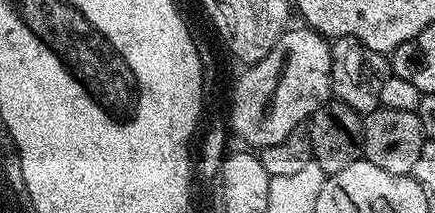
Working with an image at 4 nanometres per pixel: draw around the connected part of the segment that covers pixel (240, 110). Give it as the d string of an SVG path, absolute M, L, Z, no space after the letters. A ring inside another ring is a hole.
M308 26L300 27L286 30L267 58L248 65L233 88L233 109L227 115L232 135L242 136L249 144L258 144L261 150L284 143L331 96L330 41Z

